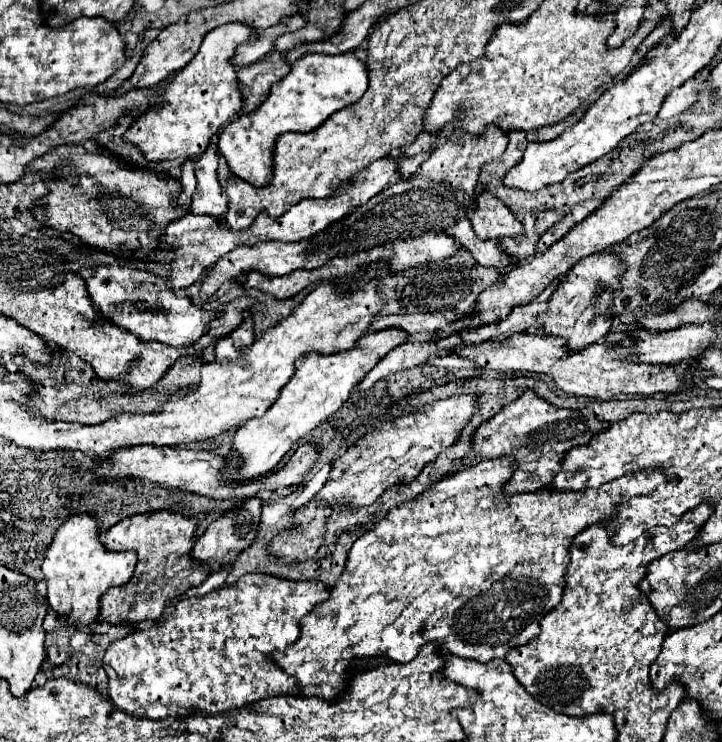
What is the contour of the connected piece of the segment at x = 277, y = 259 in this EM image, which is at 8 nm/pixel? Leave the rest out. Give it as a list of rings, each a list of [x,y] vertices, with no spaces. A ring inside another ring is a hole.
[[[486,127],[482,137],[472,137],[458,131],[452,139],[440,145],[424,163],[412,173],[406,181],[398,181],[378,195],[374,195],[368,203],[356,207],[344,219],[332,223],[326,231],[302,239],[296,243],[256,243],[252,247],[238,247],[226,253],[214,267],[208,267],[202,275],[200,299],[206,301],[222,283],[236,279],[240,273],[258,271],[262,275],[278,277],[292,273],[296,269],[318,269],[326,265],[334,257],[350,257],[358,251],[368,251],[382,243],[394,243],[398,239],[412,239],[424,233],[444,233],[448,227],[454,227],[456,215],[460,209],[470,209],[474,205],[474,187],[480,177],[482,163],[488,163],[494,157],[500,157],[508,145],[508,137],[498,127]]]

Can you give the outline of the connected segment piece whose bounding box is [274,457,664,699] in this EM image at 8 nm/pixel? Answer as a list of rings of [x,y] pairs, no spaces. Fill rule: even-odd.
[[[490,459],[490,461],[480,461],[478,465],[466,467],[456,471],[450,477],[440,479],[438,483],[434,483],[430,489],[426,489],[424,493],[420,493],[418,497],[414,497],[412,501],[390,509],[390,513],[376,523],[370,531],[366,531],[362,537],[356,539],[356,543],[352,545],[348,559],[346,559],[346,567],[340,575],[340,581],[332,587],[328,601],[320,603],[318,607],[314,607],[314,611],[310,611],[302,623],[300,623],[300,637],[298,641],[288,647],[284,653],[274,651],[274,661],[290,675],[294,675],[302,687],[302,695],[310,697],[322,697],[322,699],[334,699],[338,693],[342,693],[346,689],[348,683],[348,667],[352,657],[388,657],[394,659],[398,663],[408,663],[412,661],[418,651],[426,645],[426,643],[436,643],[436,647],[442,653],[454,653],[458,657],[468,657],[468,659],[476,659],[480,663],[488,663],[496,657],[506,657],[506,653],[512,647],[518,647],[530,639],[534,639],[540,631],[538,621],[560,603],[562,597],[562,585],[564,585],[564,571],[566,565],[570,561],[570,541],[576,533],[580,533],[582,529],[590,527],[592,523],[600,523],[604,517],[612,515],[616,511],[616,505],[636,497],[636,495],[648,495],[654,491],[654,487],[658,487],[660,483],[664,483],[664,475],[658,469],[642,469],[636,473],[628,473],[620,479],[614,479],[606,485],[602,485],[600,489],[584,489],[584,491],[550,491],[548,488],[542,488],[536,493],[518,493],[514,497],[504,497],[502,495],[502,485],[512,477],[514,473],[514,463],[512,459]]]

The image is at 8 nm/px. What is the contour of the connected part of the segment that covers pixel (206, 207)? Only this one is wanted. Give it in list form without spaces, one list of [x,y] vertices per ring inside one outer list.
[[[212,145],[196,163],[198,187],[192,195],[190,211],[192,213],[206,213],[210,217],[218,217],[218,221],[224,221],[228,201],[222,195],[218,177],[216,177],[216,167],[218,167],[218,151],[216,151],[216,145]]]

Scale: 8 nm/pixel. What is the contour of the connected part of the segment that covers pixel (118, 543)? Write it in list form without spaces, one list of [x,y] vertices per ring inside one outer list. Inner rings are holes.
[[[154,511],[154,513],[144,513],[144,515],[132,515],[122,521],[118,521],[114,527],[110,527],[102,537],[102,543],[110,551],[129,551],[138,553],[138,565],[132,575],[132,579],[120,587],[111,587],[106,591],[100,601],[100,623],[116,623],[116,621],[126,621],[126,623],[140,623],[140,621],[156,621],[166,605],[168,599],[178,597],[186,593],[190,587],[198,587],[206,577],[208,577],[208,567],[192,563],[190,551],[194,545],[194,531],[196,531],[196,519],[184,517],[174,511]]]

